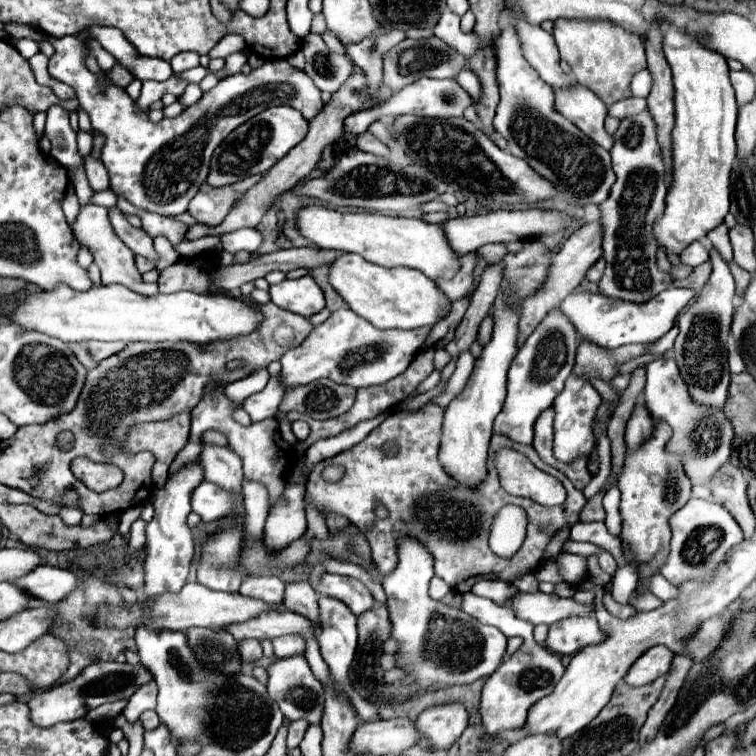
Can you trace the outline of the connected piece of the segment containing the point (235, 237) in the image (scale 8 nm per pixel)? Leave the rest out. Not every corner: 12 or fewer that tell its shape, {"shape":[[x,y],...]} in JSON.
{"shape":[[255,227],[221,235],[225,251],[257,251],[263,239]]}

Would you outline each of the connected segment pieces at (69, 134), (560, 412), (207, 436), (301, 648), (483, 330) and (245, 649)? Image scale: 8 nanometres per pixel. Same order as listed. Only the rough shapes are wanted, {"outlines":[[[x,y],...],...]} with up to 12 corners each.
{"outlines":[[[53,105],[47,111],[49,155],[65,169],[81,163],[69,113]],[[571,375],[553,403],[553,455],[571,463],[596,446],[601,395]],[[205,431],[201,445],[227,445],[219,431]],[[297,635],[273,639],[275,655],[303,655],[305,641]],[[493,317],[481,321],[477,341],[489,343],[493,335]],[[243,639],[239,643],[245,663],[261,659],[261,641]]]}

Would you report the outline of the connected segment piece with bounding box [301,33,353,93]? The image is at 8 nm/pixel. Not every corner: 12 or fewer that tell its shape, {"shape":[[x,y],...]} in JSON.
{"shape":[[309,33],[301,51],[305,73],[321,91],[335,93],[353,71],[347,55],[329,53]]}

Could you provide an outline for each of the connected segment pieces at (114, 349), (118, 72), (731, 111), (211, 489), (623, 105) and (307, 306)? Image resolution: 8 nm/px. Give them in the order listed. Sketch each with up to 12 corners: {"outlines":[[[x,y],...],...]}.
{"outlines":[[[87,343],[93,361],[119,353],[127,343]],[[118,61],[107,77],[113,85],[125,89],[131,73]],[[675,25],[673,185],[653,235],[723,223],[737,103],[723,55]],[[203,481],[191,493],[191,511],[203,523],[227,515],[237,499]],[[639,97],[617,101],[609,115],[625,119],[647,109],[647,101]],[[311,275],[269,287],[271,301],[311,317],[325,295]]]}

